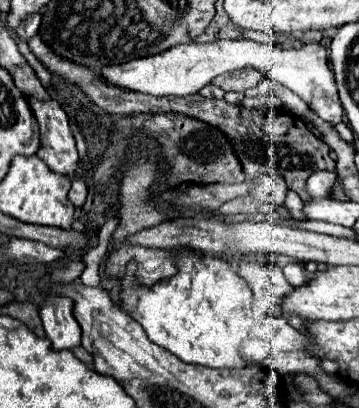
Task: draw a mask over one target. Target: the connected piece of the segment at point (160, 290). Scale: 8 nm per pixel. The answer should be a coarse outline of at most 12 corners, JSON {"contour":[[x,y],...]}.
{"contour":[[180,252],[122,310],[186,364],[244,368],[266,316],[228,260]]}

